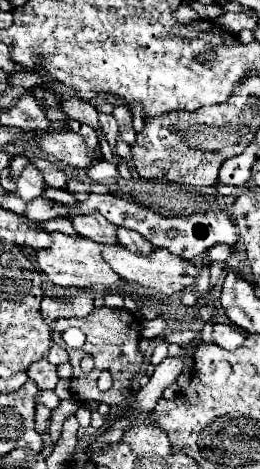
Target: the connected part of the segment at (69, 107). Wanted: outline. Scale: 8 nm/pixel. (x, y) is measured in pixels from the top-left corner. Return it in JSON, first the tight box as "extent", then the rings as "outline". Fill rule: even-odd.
{"extent":[63,99,101,133],"outline":[[[63,99],[63,111],[71,119],[75,119],[79,123],[85,123],[91,129],[95,129],[97,133],[101,133],[101,125],[97,121],[97,109],[91,107],[89,103],[85,103],[85,101],[73,101],[73,99]]]}

